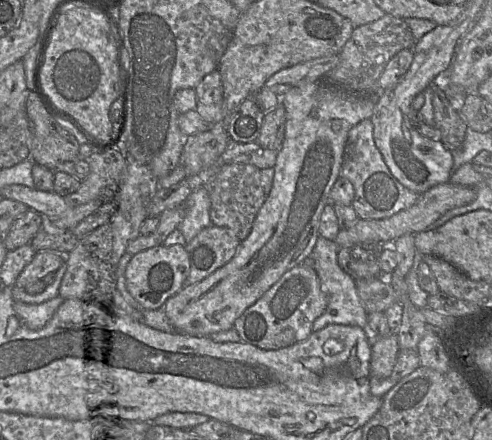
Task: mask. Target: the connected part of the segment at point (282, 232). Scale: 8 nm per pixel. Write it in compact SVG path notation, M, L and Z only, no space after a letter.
M315 82L303 86L294 87L287 91L284 95L279 96L280 103L285 107L286 111L286 125L285 137L280 149L278 150L276 163L273 168L274 179L272 189L267 195L263 206L260 208L255 218L249 236L240 243L240 246L235 256L227 264L214 271L211 275L209 275L201 282L190 286L185 286L179 293L170 297L166 301L166 303L163 306L163 309L175 332L188 336L209 337L212 334L232 329L234 327L236 319L240 317L248 307L250 307L258 299L260 299L287 271L307 261L320 235L319 223L321 214L325 206L328 203L330 203L330 191L341 174L341 166L343 162L348 132L353 126L358 124L360 121L369 119L372 116L376 106L377 97L379 95L380 92L376 96L359 96L348 93L340 88L331 86L325 82Z

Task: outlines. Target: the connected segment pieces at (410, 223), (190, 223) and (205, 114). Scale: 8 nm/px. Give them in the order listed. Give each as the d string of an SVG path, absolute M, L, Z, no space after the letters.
M451 182L438 184L420 194L417 202L411 207L401 210L390 217L383 219L359 218L349 228L340 229L334 241L339 247L352 246L363 242L381 242L391 244L404 234L418 233L427 230L448 210L468 204L475 198L476 191L473 188L456 185Z
M199 188L186 198L185 217L177 229L183 234L186 244L190 243L203 229L212 225L211 201L205 188Z
M215 70L195 87L197 95L196 111L209 124L223 119L223 84L221 74Z

